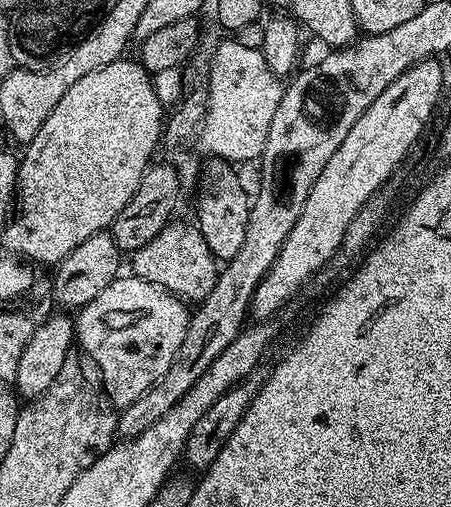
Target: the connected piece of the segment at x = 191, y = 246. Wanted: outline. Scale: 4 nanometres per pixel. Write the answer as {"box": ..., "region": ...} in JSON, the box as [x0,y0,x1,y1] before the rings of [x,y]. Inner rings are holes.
{"box":[130,223,221,302],"region":[[[194,223],[167,224],[161,230],[161,234],[153,238],[153,242],[145,242],[145,246],[141,246],[141,250],[133,253],[130,260],[130,271],[134,275],[187,302],[192,302],[191,300],[202,302],[206,299],[221,271],[215,256],[209,250],[209,242],[205,242],[205,238]]]}

